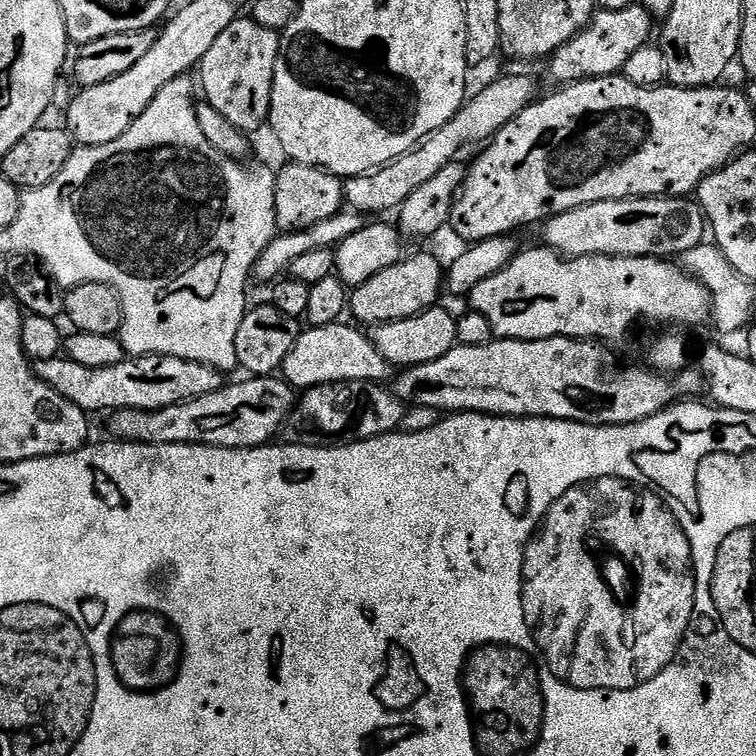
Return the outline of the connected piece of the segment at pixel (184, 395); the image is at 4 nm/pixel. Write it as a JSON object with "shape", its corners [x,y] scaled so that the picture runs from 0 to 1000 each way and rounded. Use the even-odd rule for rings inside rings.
{"shape":[[[81,468],[65,476],[46,478],[45,491],[61,511],[118,548],[147,548],[156,542],[214,542],[220,537],[235,537],[241,532],[259,529],[263,524],[283,521],[283,516],[295,513],[299,507],[298,493],[283,484],[229,471],[167,474],[156,479],[156,484],[134,484],[124,489],[124,484],[103,484],[103,479]]]}

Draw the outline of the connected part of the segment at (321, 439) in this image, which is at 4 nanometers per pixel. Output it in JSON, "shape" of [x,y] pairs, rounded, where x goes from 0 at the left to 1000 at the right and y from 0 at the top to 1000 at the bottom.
{"shape":[[[464,503],[463,505],[437,505],[422,508],[414,513],[403,513],[396,520],[386,536],[378,562],[378,582],[384,587],[410,587],[414,590],[443,590],[446,587],[467,587],[488,582],[496,577],[509,577],[529,566],[537,544],[537,536],[524,524],[522,517],[508,515],[509,509],[489,503]]]}

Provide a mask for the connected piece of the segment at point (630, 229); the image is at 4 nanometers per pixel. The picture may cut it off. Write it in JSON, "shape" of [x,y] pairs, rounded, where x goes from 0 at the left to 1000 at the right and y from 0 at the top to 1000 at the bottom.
{"shape":[[[840,259],[837,265],[786,267],[718,292],[718,321],[747,341],[759,339],[870,339],[898,341],[934,312],[925,269],[892,259]]]}

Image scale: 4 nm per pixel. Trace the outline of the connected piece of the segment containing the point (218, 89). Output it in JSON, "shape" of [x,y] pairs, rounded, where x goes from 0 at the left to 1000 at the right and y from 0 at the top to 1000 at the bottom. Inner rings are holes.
{"shape":[[[319,24],[304,29],[304,34],[294,40],[283,61],[278,61],[278,66],[272,66],[265,79],[262,116],[270,120],[269,131],[283,140],[283,146],[288,146],[288,151],[294,151],[294,156],[299,156],[299,161],[304,161],[304,167],[316,175],[335,177],[354,164],[370,49],[369,42],[341,34],[341,29],[331,24]]]}

